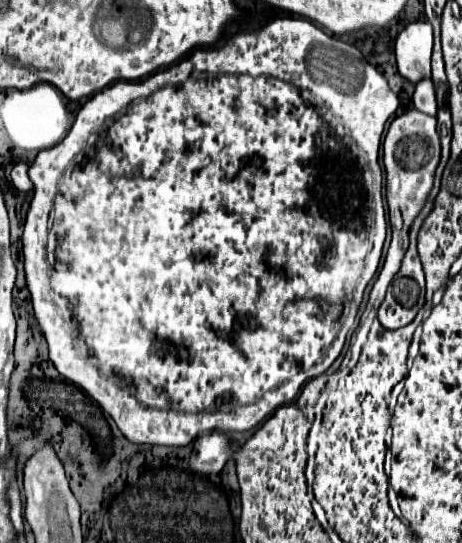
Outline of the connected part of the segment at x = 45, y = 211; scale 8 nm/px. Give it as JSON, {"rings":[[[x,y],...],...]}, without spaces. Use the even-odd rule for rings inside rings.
{"rings":[[[294,17],[274,19],[274,21],[270,21],[268,25],[256,29],[256,31],[240,31],[240,33],[224,39],[216,47],[196,49],[190,57],[183,58],[180,63],[174,63],[174,65],[170,65],[162,71],[156,71],[150,77],[136,82],[117,81],[114,85],[110,85],[110,87],[102,89],[100,93],[96,93],[92,99],[88,99],[84,103],[84,107],[78,111],[76,121],[74,121],[70,133],[66,135],[66,139],[62,143],[54,145],[52,149],[40,151],[38,157],[34,159],[34,163],[30,165],[30,171],[28,171],[28,175],[34,183],[34,197],[32,197],[32,203],[30,203],[30,211],[27,212],[22,235],[22,241],[24,241],[24,269],[26,269],[26,281],[28,281],[28,289],[30,289],[30,297],[32,297],[34,315],[36,315],[36,319],[38,319],[42,331],[44,331],[44,337],[46,337],[48,347],[50,347],[50,361],[54,363],[58,373],[64,375],[66,379],[70,379],[74,385],[82,387],[116,421],[118,429],[124,433],[124,437],[130,443],[184,447],[184,445],[192,443],[202,431],[226,431],[228,433],[228,431],[254,429],[268,415],[272,415],[276,411],[276,407],[280,407],[284,403],[290,403],[298,395],[298,391],[302,389],[302,385],[306,381],[310,381],[312,377],[322,375],[338,359],[338,355],[344,347],[348,329],[350,329],[348,319],[350,319],[352,313],[358,311],[362,293],[364,293],[368,281],[372,280],[378,270],[382,245],[384,245],[386,239],[388,226],[381,192],[383,173],[378,158],[384,125],[394,115],[398,105],[400,105],[400,101],[390,91],[386,79],[362,57],[362,53],[354,45],[344,43],[344,41],[332,37],[332,35],[326,35],[320,27],[316,27],[308,19],[295,19]],[[342,147],[344,147],[344,179],[342,179]],[[142,287],[146,291],[144,293],[146,295],[144,301],[148,303],[146,307],[142,307]],[[78,345],[82,345],[82,351],[90,351],[90,357],[80,357]]]}

